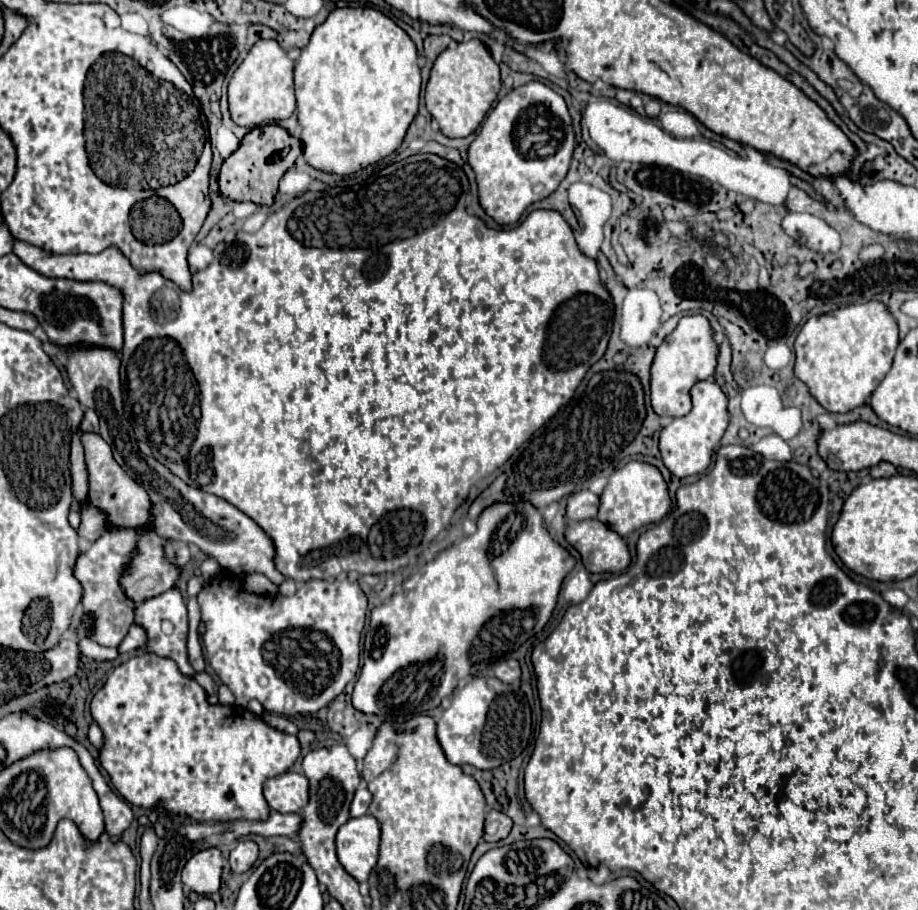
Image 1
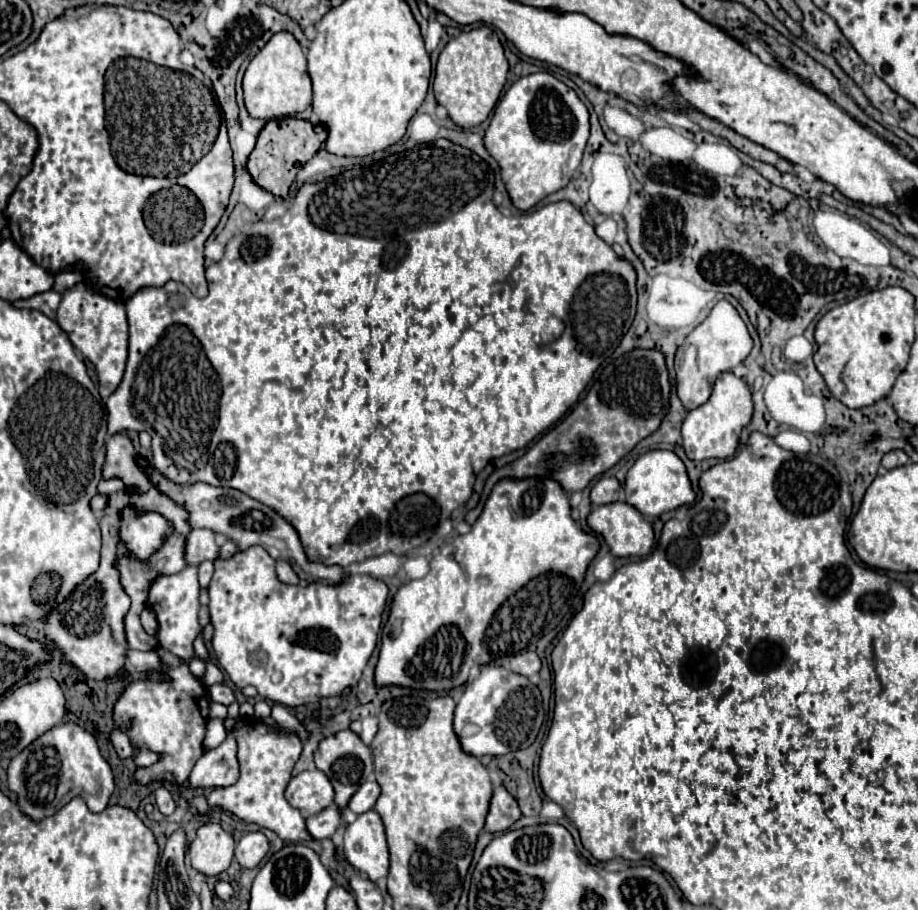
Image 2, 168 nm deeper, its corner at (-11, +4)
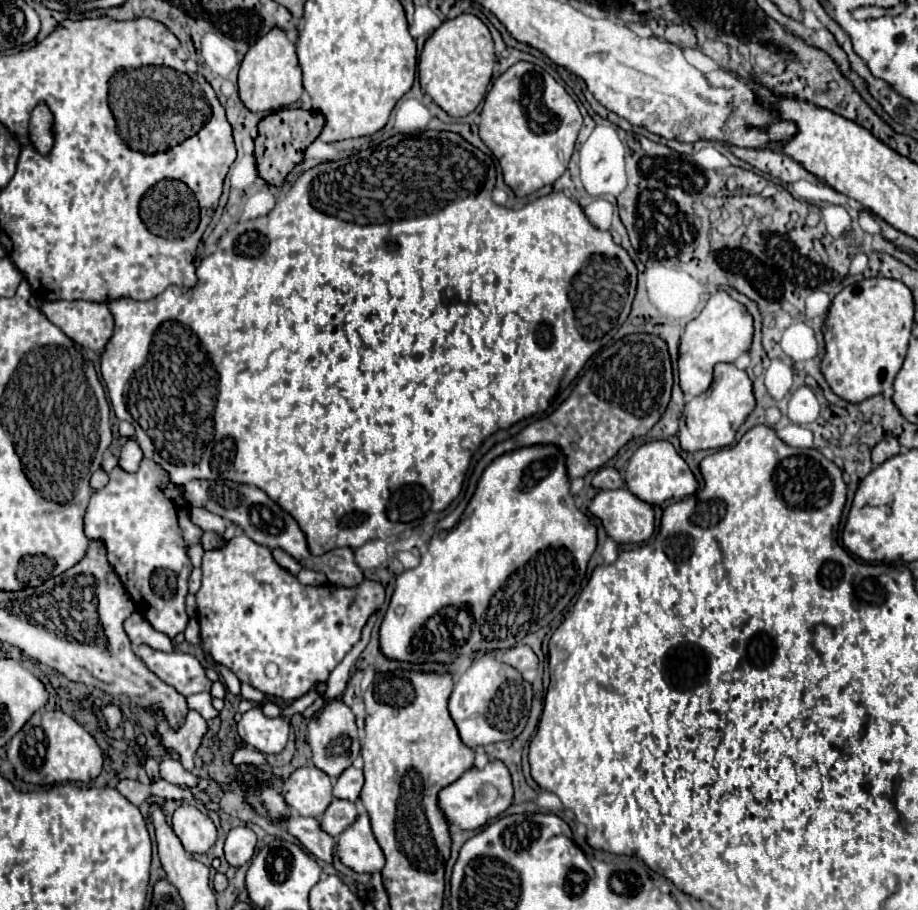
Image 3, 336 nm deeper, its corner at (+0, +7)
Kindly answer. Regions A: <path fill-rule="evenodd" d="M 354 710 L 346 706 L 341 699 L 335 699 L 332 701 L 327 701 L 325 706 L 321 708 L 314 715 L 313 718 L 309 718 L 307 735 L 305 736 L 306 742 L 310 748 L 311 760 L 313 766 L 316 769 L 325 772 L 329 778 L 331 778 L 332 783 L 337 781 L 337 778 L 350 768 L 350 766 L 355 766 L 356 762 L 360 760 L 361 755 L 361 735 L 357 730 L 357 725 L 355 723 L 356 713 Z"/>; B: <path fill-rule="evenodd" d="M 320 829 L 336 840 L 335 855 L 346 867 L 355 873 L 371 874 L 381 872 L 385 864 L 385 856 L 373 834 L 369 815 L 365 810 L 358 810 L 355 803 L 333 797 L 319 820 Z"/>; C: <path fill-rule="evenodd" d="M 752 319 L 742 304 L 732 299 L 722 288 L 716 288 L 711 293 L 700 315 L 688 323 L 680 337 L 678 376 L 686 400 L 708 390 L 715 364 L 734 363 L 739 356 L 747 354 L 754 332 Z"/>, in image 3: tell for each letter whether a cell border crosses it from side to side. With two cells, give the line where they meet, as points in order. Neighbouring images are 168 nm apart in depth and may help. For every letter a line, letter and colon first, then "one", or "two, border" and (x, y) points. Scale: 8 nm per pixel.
A: one
B: two, border (359, 810), (353, 821), (336, 839)
C: one

